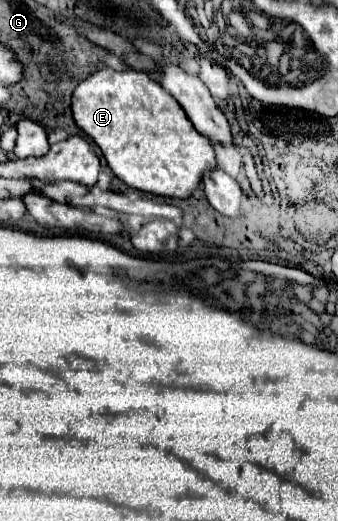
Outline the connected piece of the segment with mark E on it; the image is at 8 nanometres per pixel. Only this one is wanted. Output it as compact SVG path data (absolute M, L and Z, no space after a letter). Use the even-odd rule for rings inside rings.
M108 67L94 71L72 93L72 117L74 117L74 123L78 125L78 129L82 129L88 137L92 137L94 143L102 149L110 169L126 185L140 189L140 191L150 191L156 195L188 199L192 195L192 191L198 187L198 183L202 181L204 195L218 213L222 213L226 217L242 215L244 191L224 171L214 169L216 157L214 157L214 147L210 145L210 141L194 129L194 125L188 121L188 117L186 117L184 109L178 105L178 101L174 97L170 97L170 93L164 91L164 87L160 83L150 79L148 73L134 71L134 69L116 71L116 69L108 69Z

